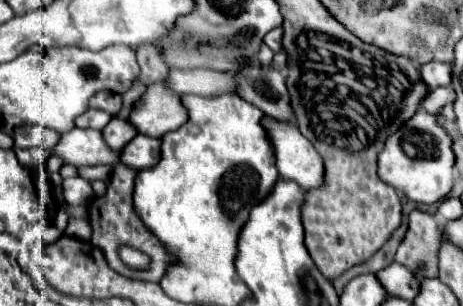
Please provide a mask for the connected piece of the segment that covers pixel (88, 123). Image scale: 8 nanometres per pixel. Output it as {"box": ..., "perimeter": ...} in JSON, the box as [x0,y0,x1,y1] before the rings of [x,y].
{"box":[76,109,112,129],"perimeter":[[[88,109],[84,115],[76,119],[76,127],[92,127],[92,129],[102,129],[108,121],[112,119],[110,113],[102,109]]]}

